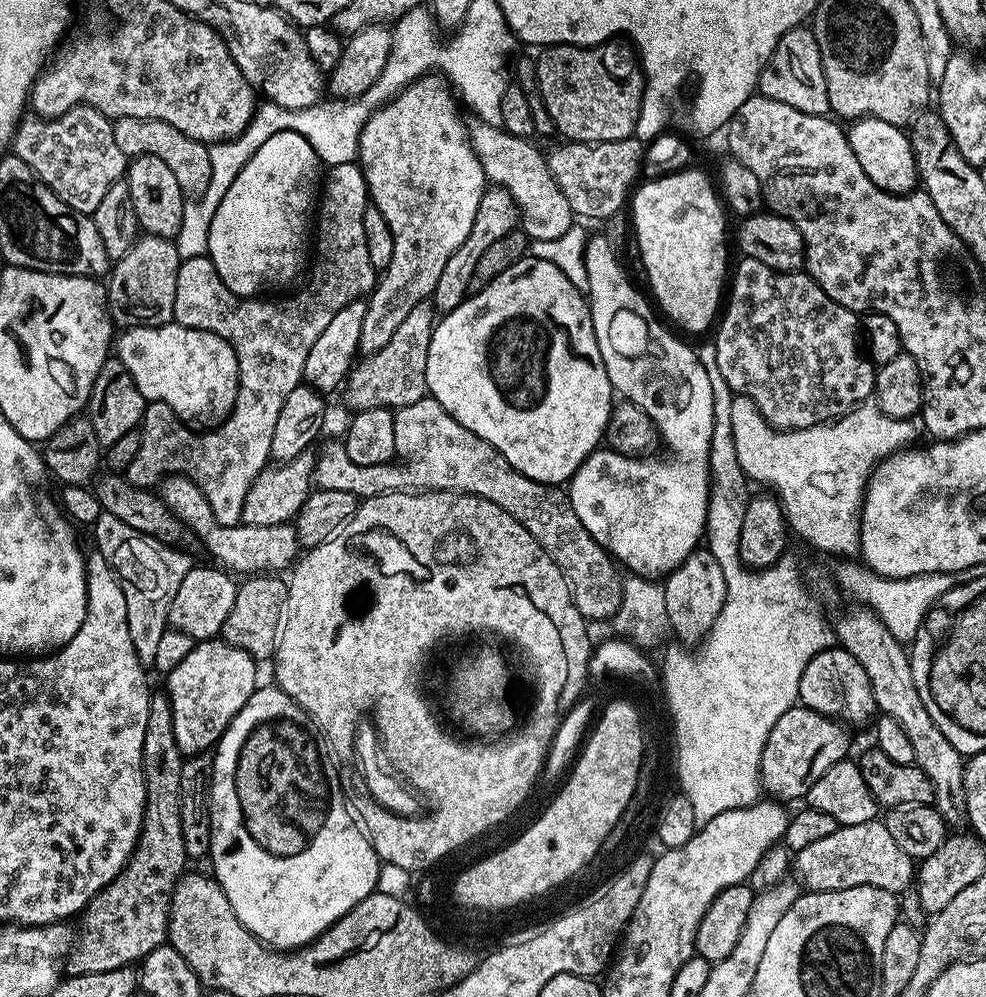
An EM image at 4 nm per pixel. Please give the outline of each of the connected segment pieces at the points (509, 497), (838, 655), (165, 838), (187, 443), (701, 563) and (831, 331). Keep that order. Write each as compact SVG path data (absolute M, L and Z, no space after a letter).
M425 398L405 408L395 409L392 421L396 456L402 461L360 467L350 460L341 441L328 442L317 455L313 472L315 485L322 489L353 493L358 498L403 488L466 492L486 498L522 522L522 526L526 526L526 530L530 530L530 534L534 534L537 542L544 547L546 554L554 558L572 587L572 601L584 615L585 621L611 621L624 589L621 569L617 561L609 556L608 549L589 534L582 522L578 522L578 514L574 514L574 506L563 487L534 482L526 478L526 474L514 470L514 466L510 466L510 462L506 462L506 458L502 458L490 442L466 430L462 422L442 410L437 400Z
M839 646L827 648L810 658L806 670L802 670L799 703L848 726L864 724L868 719L871 721L878 712L866 670L862 670L860 663L845 648Z
M153 695L148 701L142 758L148 795L144 824L140 827L140 837L127 866L101 892L93 895L82 912L84 921L80 924L80 932L78 928L78 939L71 949L71 971L76 974L109 972L135 965L168 938L168 905L177 880L185 875L184 864L188 855L182 846L180 805L184 760L174 738L172 703L167 695Z
M359 163L333 164L327 169L322 180L318 215L314 220L314 259L307 273L308 285L298 289L293 296L284 296L281 300L235 296L224 285L218 270L207 255L180 261L178 286L174 294L175 323L187 328L213 332L230 342L238 358L240 389L227 420L211 430L196 431L178 419L174 410L170 410L170 406L157 400L147 403L141 420L140 449L138 454L134 454L130 466L124 470L124 475L132 485L149 489L159 485L165 476L190 477L202 488L214 518L217 518L220 525L232 526L241 523L249 486L269 463L270 438L274 438L278 414L290 390L294 390L304 379L304 367L306 356L310 354L310 346L318 342L322 330L330 326L334 314L338 314L342 306L350 306L350 302L355 300L364 300L378 283L378 273L374 266L370 266L370 254L366 251L366 234L362 230L363 214L369 205L368 184L364 181L364 172Z
M697 550L684 559L672 572L669 572L663 581L664 593L666 594L666 610L670 614L673 633L680 636L685 645L696 646L707 636L708 631L714 626L718 614L722 614L722 606L726 602L726 578L722 574L722 566L718 566L718 558L714 558L707 550Z
M747 258L740 260L741 264L735 268L730 276L730 291L726 296L726 307L722 312L722 319L715 329L716 337L716 357L718 358L718 370L722 370L722 378L726 378L726 386L737 396L745 396L753 400L760 407L760 412L766 418L766 422L777 430L791 430L793 428L809 428L815 424L827 424L831 421L844 416L850 408L858 404L865 403L873 395L876 387L876 368L871 359L862 355L862 348L856 345L856 336L858 340L858 316L846 306L834 302L818 282L814 282L807 271L799 270L794 272L779 272L771 269L770 266L764 266L762 262L750 260Z

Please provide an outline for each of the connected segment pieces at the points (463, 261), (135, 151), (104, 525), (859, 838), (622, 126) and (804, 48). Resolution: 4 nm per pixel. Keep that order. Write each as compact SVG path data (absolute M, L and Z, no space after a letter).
M495 186L484 191L482 202L478 202L478 214L474 214L474 226L470 226L470 234L466 234L466 242L462 242L462 246L458 246L458 250L450 254L442 275L438 277L432 291L430 299L437 313L443 314L454 310L464 301L464 297L469 295L470 277L474 275L474 266L478 266L478 258L482 258L490 242L498 242L498 238L514 231L517 224L518 213L512 195L506 189Z
M118 118L112 129L124 156L154 154L154 158L162 158L174 178L178 178L178 186L182 186L185 197L199 198L208 187L211 174L209 145L182 134L182 130L174 130L170 122L158 122L154 118Z
M104 512L96 519L95 547L110 562L116 572L116 579L122 586L122 594L126 594L126 622L130 626L130 642L134 642L134 650L140 663L151 666L154 654L158 651L158 642L169 627L168 611L172 599L178 594L186 574L194 567L179 547L156 540L152 536L134 530L134 526L126 526L122 518L114 518L114 514Z
M883 819L870 822L858 822L858 826L837 826L834 834L806 846L806 850L795 853L794 872L800 875L799 883L810 892L833 892L834 890L850 890L858 886L874 886L887 892L903 894L913 887L917 875L917 865L908 857L906 850L898 847L898 842L886 830Z
M609 42L583 48L573 44L550 44L541 56L535 57L534 88L540 91L544 112L552 124L561 132L563 139L577 144L618 142L627 140L635 133L638 114L642 110L644 97L644 70L637 53L627 43Z
M811 27L791 28L786 34L782 34L778 46L774 46L774 54L762 70L758 92L766 98L786 102L786 106L794 106L794 110L802 110L802 114L829 115L826 74L822 70L822 54L818 50L818 42Z

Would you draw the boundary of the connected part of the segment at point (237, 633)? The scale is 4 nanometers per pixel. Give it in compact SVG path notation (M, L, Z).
M252 574L245 580L248 581L236 589L234 606L230 614L226 614L220 636L230 646L238 646L238 650L246 650L246 654L258 662L264 662L267 656L269 659L276 655L276 641L284 619L284 603L288 597L288 581L276 574Z

